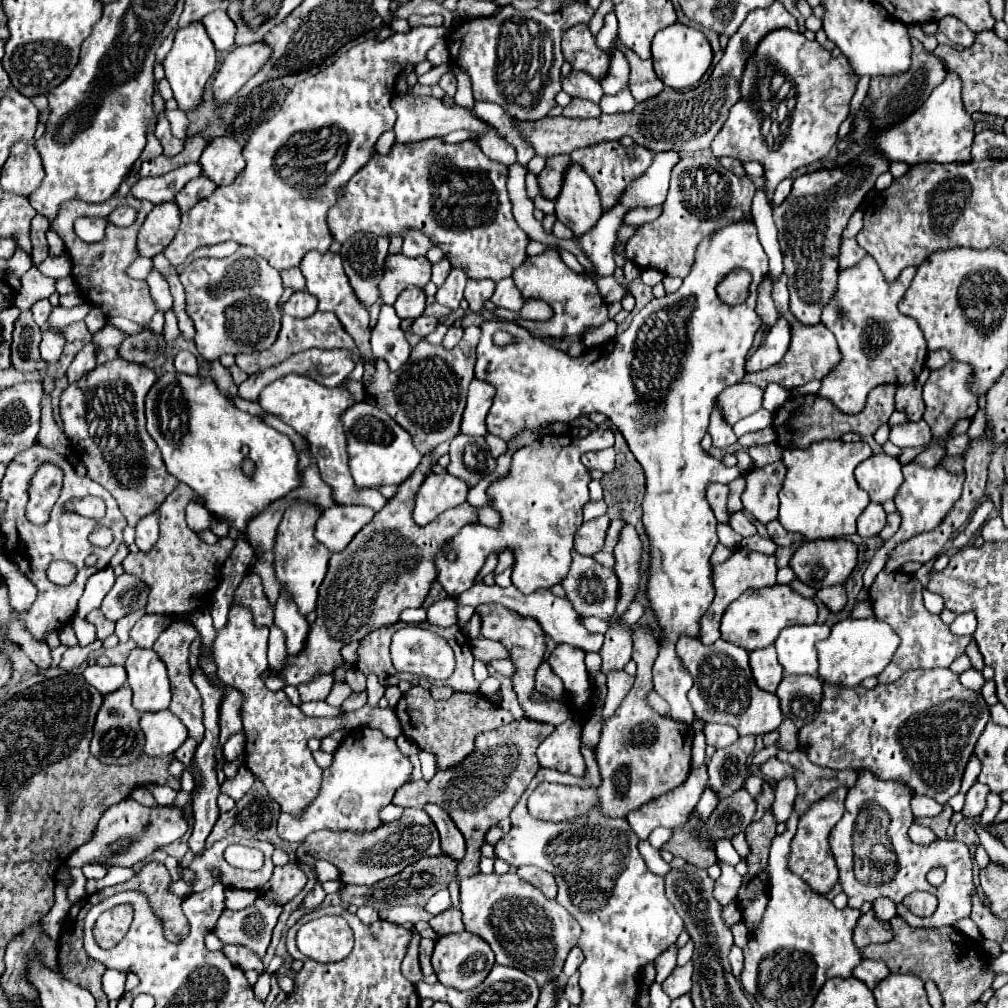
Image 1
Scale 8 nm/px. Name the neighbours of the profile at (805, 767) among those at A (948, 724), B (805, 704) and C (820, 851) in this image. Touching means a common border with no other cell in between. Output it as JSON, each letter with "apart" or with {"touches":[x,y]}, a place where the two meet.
{"A":{"touches":[821,765]},"B":"apart","C":{"touches":[822,796]}}

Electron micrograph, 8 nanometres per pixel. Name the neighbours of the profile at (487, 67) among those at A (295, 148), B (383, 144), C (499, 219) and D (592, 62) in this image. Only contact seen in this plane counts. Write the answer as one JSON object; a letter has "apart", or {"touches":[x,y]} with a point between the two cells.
{"A":{"touches":[448,38]},"B":"apart","C":"apart","D":{"touches":[563,35]}}

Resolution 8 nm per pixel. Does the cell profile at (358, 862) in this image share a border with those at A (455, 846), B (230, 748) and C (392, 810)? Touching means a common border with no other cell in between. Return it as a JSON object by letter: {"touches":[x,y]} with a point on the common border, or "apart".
{"A":{"touches":[436,829]},"B":"apart","C":{"touches":[395,820]}}

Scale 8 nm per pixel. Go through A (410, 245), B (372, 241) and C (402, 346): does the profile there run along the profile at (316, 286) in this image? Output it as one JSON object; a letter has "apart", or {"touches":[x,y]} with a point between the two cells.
{"A":"apart","B":{"touches":[350,284]},"C":{"touches":[370,345]}}

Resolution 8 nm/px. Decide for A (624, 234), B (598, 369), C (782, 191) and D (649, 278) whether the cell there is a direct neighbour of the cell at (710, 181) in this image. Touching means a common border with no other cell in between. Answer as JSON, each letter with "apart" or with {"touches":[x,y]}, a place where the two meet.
{"A":{"touches":[633,235]},"B":{"touches":[709,235]},"C":"apart","D":{"touches":[656,269]}}

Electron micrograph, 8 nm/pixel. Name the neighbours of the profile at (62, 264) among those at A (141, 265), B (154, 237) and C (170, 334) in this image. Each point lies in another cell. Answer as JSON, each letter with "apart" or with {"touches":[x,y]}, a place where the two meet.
{"A":"apart","B":"apart","C":"apart"}

